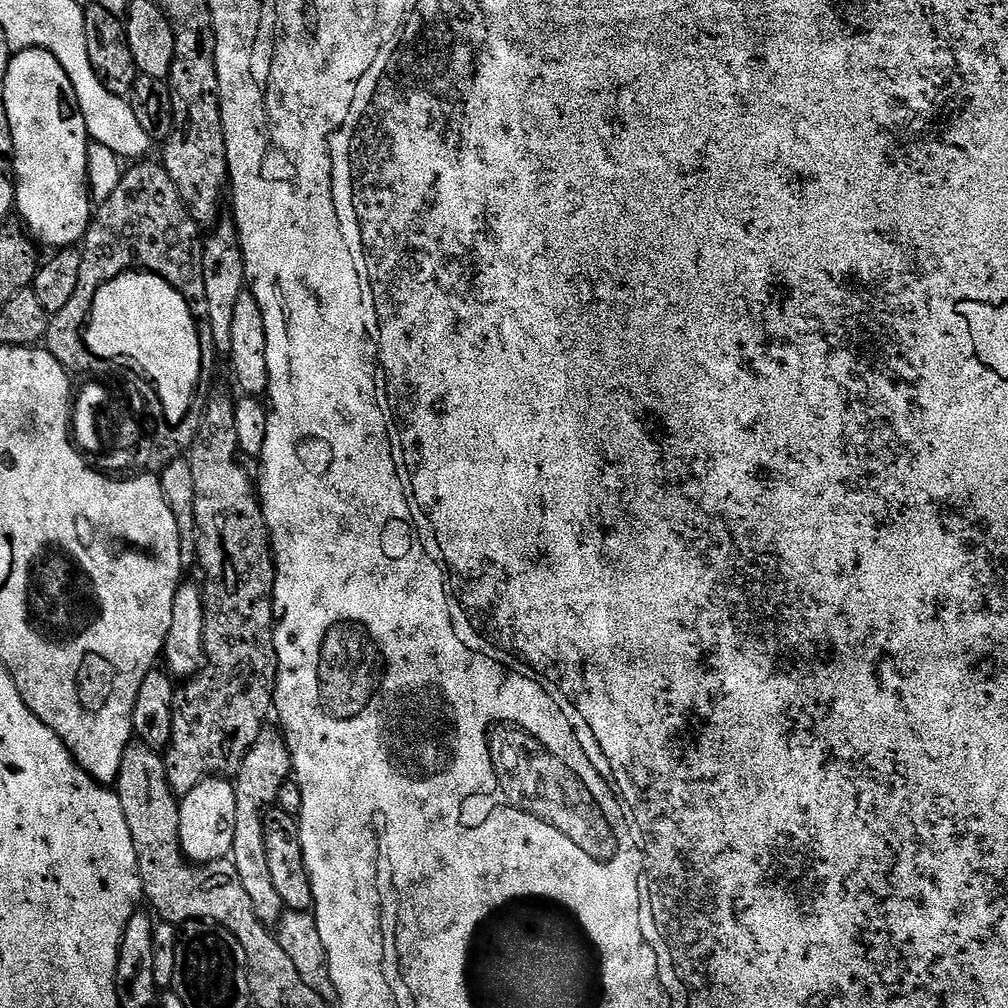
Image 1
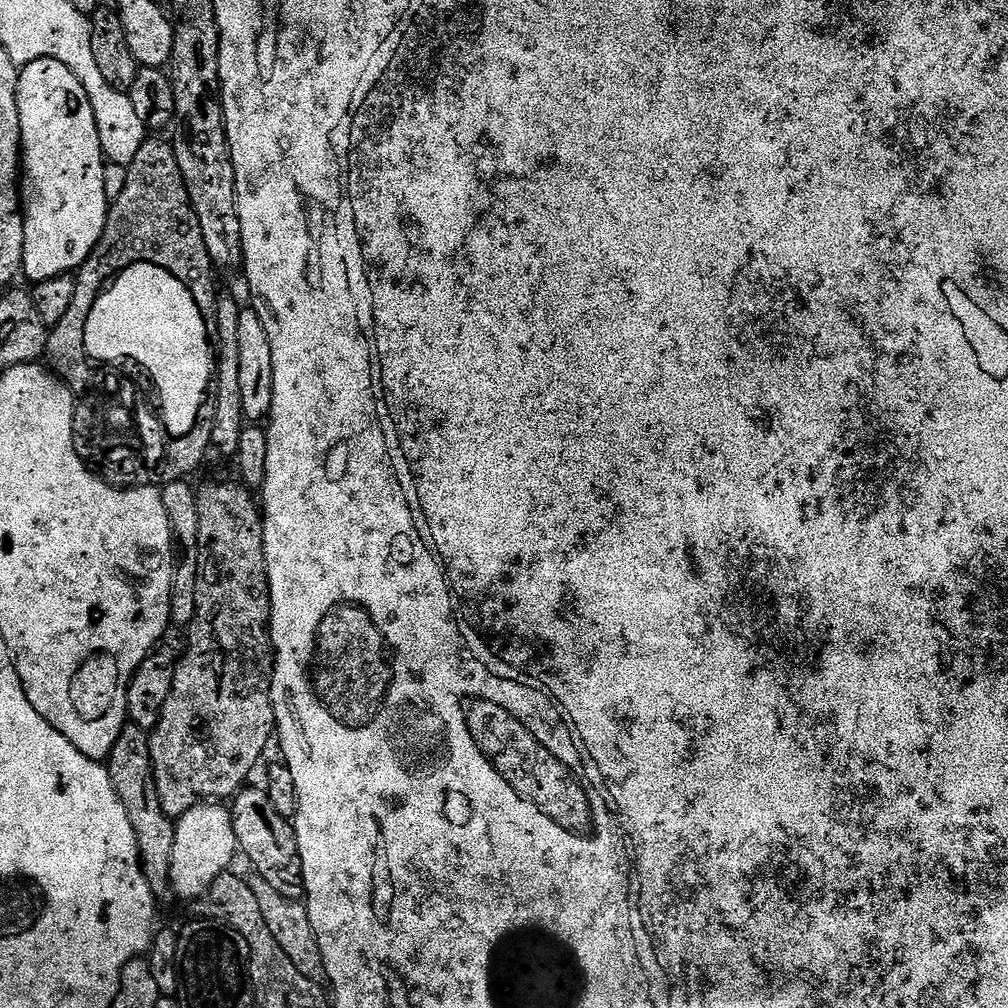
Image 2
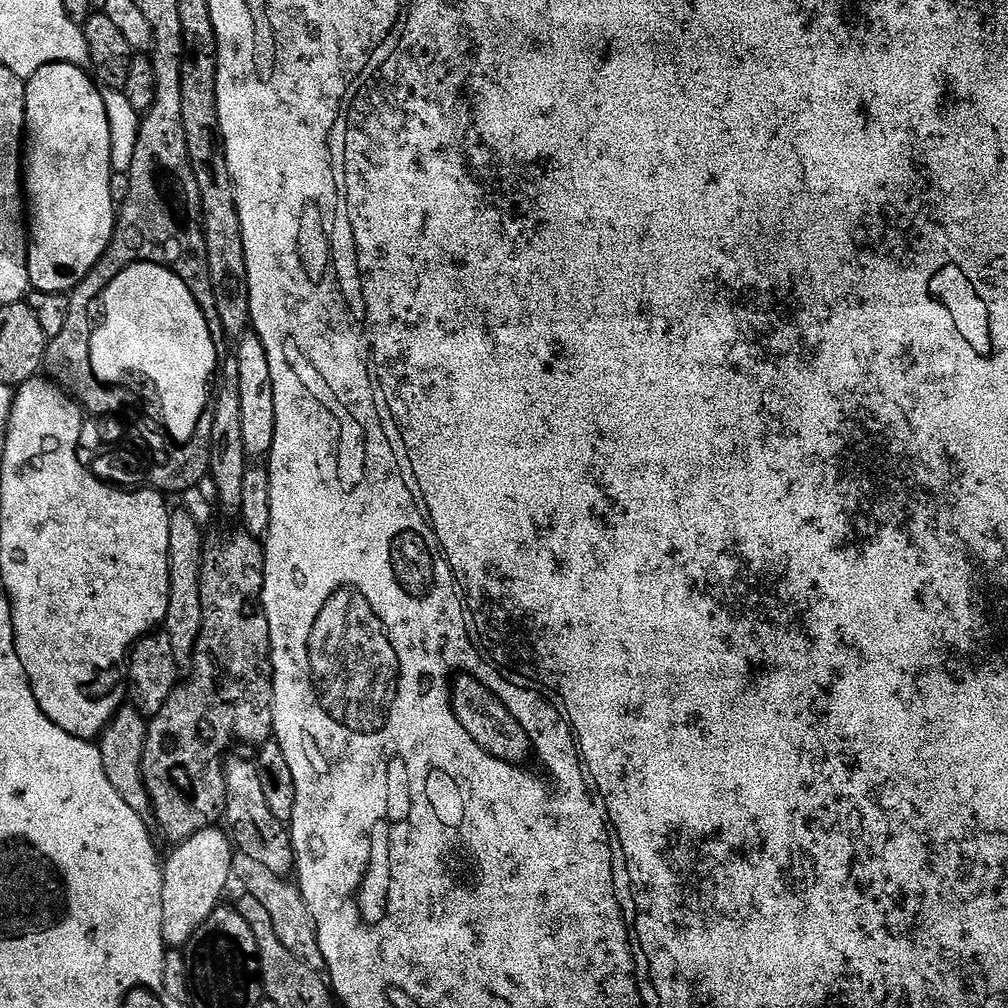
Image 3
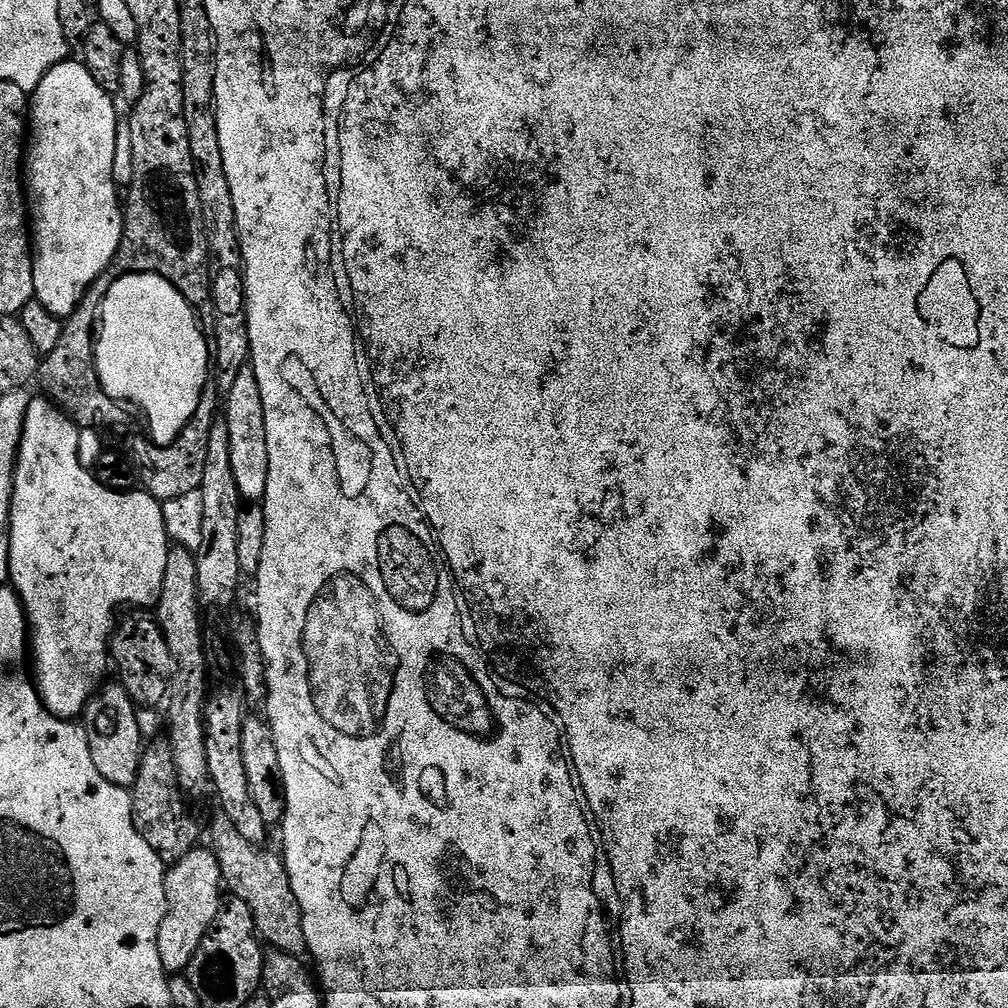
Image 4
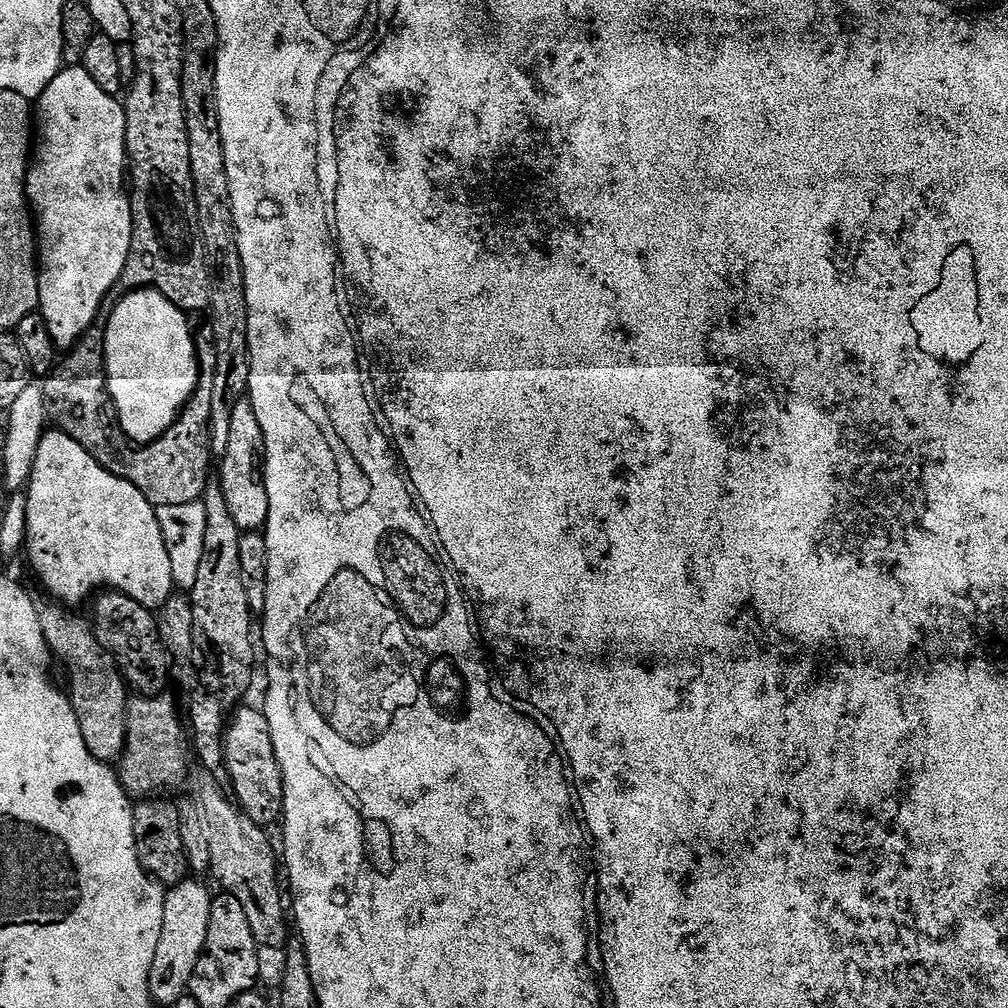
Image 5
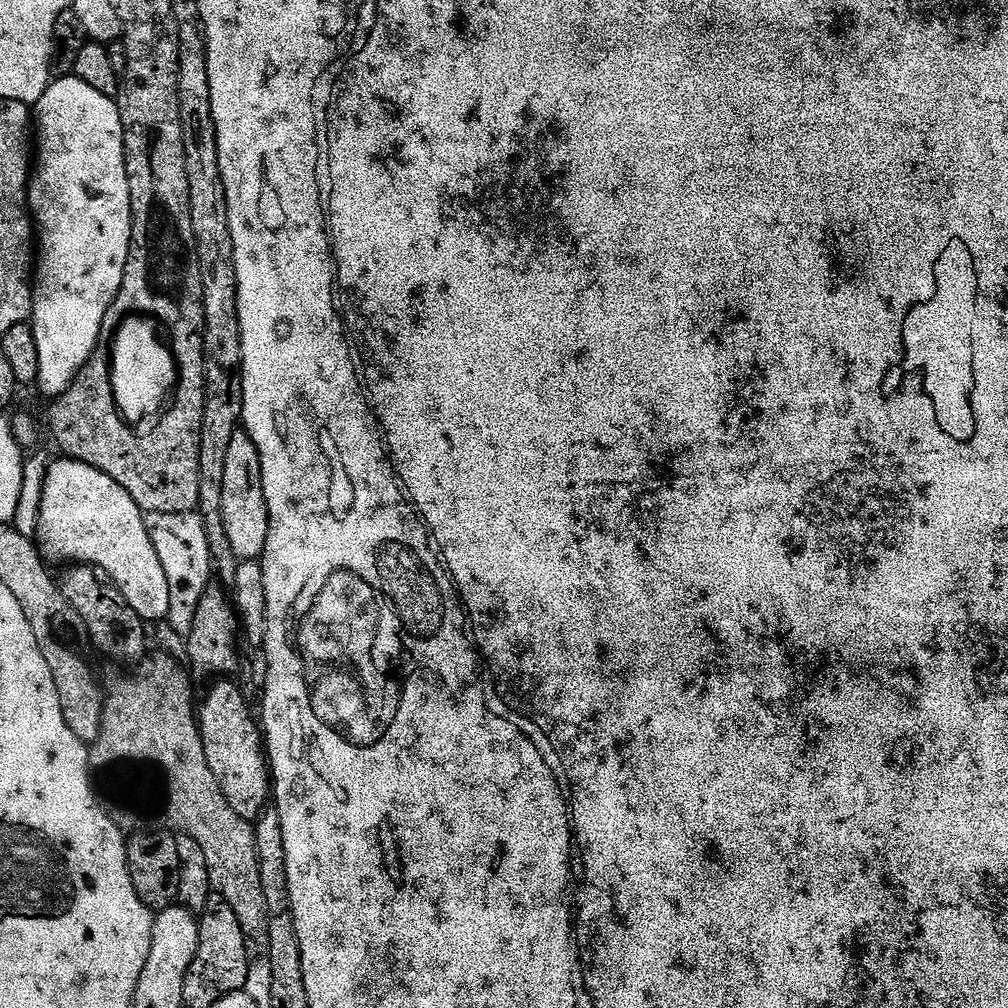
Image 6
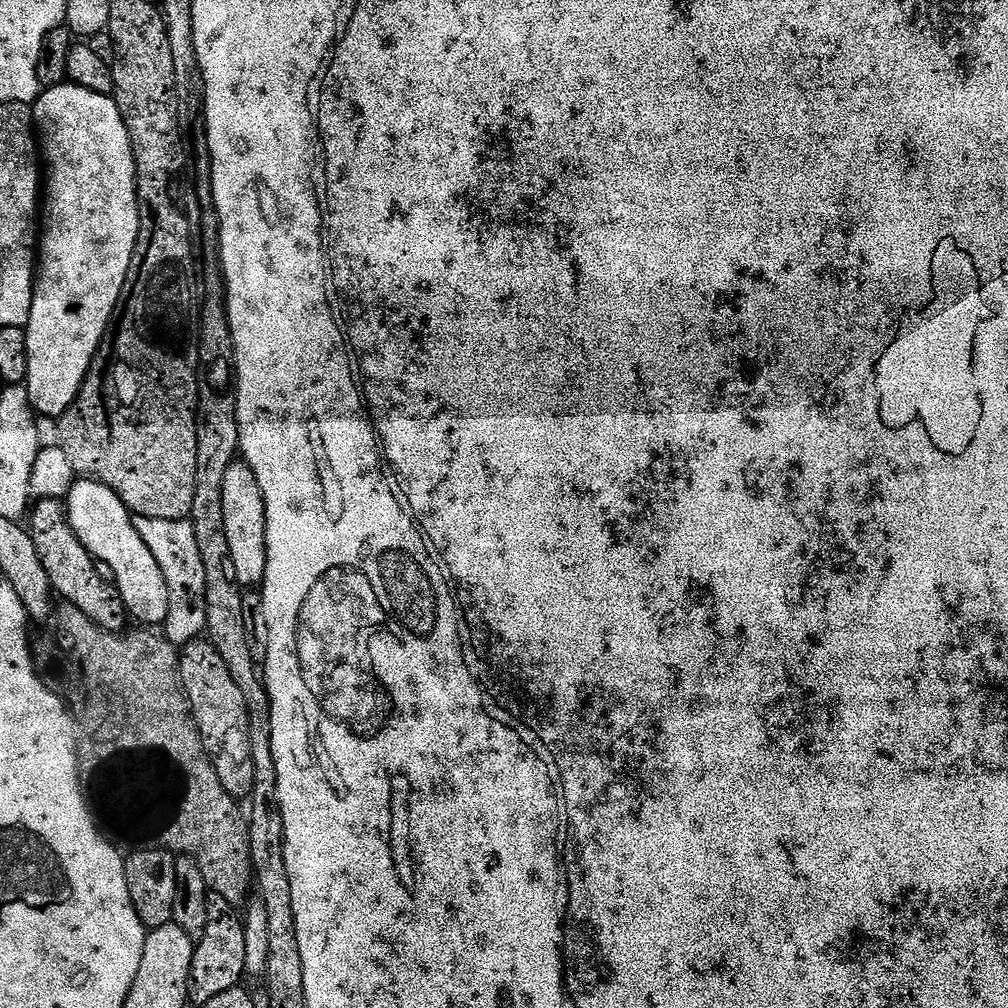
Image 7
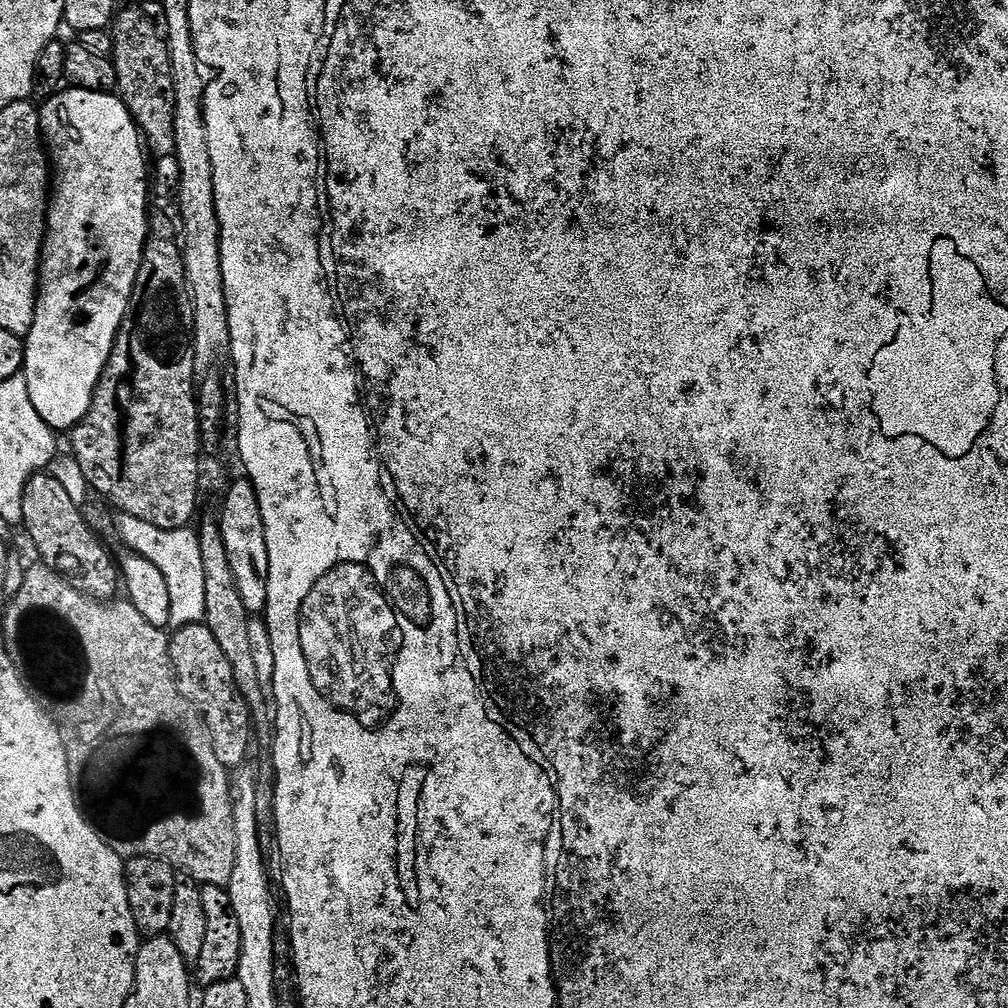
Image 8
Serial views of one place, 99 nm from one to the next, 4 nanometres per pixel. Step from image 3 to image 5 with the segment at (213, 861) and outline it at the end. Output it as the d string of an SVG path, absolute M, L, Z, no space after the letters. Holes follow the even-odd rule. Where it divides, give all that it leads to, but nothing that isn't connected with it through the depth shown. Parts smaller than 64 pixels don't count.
M185 878L179 884L169 887L164 897L164 913L162 914L162 938L158 938L158 950L154 950L154 962L150 966L148 989L157 1005L175 1006L178 998L182 998L188 991L188 983L194 974L194 966L198 966L198 958L206 946L206 930L210 926L210 906L213 893L196 878Z

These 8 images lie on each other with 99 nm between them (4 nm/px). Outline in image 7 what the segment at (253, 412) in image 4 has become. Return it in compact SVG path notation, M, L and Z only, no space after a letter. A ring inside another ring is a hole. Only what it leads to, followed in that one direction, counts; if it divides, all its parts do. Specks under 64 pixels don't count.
M237 458L226 470L226 479L222 481L222 515L226 522L226 539L230 541L230 554L234 557L234 570L238 570L238 582L248 590L263 585L266 574L266 502L262 498L262 486L254 478L254 470Z

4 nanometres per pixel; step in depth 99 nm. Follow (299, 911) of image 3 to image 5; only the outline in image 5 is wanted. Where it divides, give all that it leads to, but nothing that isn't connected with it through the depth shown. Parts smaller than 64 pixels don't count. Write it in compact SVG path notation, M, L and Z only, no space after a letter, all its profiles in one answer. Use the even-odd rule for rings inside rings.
M208 782L204 788L204 804L202 811L206 822L210 826L210 846L212 847L212 870L211 875L216 876L216 880L221 885L223 891L234 894L238 902L246 910L246 919L250 921L250 930L254 930L254 938L261 949L280 948L283 949L290 939L290 920L284 917L286 912L286 900L280 897L280 884L276 881L276 864L278 868L278 852L272 849L272 844L268 841L269 833L265 829L258 827L250 818L246 818L244 813L231 799L228 800L220 792L221 789L215 783Z

